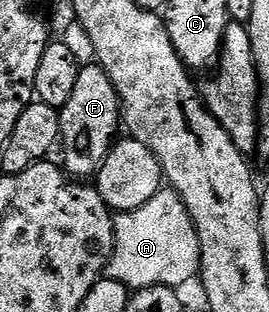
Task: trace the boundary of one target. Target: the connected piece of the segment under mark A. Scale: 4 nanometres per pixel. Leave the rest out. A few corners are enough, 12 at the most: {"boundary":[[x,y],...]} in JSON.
{"boundary":[[177,192],[114,215],[106,277],[132,291],[200,277]]}

